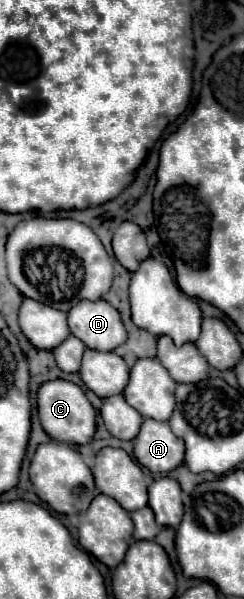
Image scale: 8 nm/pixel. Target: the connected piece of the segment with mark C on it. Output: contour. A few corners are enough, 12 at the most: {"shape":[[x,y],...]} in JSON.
{"shape":[[49,380],[37,392],[43,430],[87,444],[95,410],[83,390]]}

